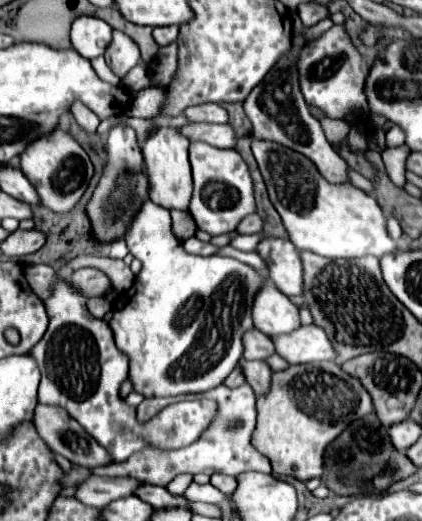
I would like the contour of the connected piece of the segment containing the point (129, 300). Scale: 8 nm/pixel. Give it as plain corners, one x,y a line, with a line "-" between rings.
145,200
131,226
125,232
129,252
141,260
143,268
135,276
135,284
113,300
113,318
109,322
117,348
129,358
129,380
133,392
145,398
179,396
207,392
219,386
243,356
241,336
253,326
253,296
265,282
251,266
221,256
191,256
171,232
169,210

